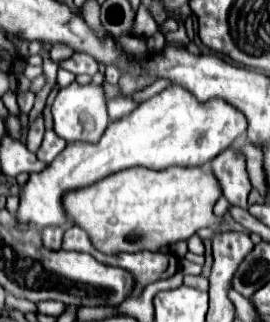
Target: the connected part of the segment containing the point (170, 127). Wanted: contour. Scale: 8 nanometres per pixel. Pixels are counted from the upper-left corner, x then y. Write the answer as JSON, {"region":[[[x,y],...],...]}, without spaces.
{"region":[[[170,86],[142,102],[132,114],[110,122],[98,144],[68,144],[48,168],[30,174],[30,180],[20,190],[20,208],[16,218],[20,228],[24,228],[26,222],[34,222],[38,230],[44,230],[46,226],[70,226],[60,204],[66,190],[92,186],[110,174],[134,166],[150,170],[164,170],[168,166],[204,166],[244,134],[246,116],[240,110],[234,110],[228,102],[198,102],[192,94],[188,94],[188,90]]]}

